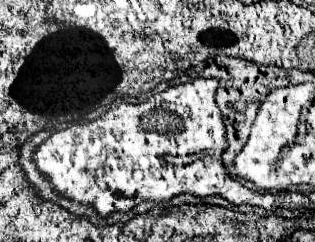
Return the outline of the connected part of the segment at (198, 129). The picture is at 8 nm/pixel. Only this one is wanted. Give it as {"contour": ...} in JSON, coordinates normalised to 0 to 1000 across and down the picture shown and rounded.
{"contour":[[[613,326],[600,343],[537,360],[435,434],[384,426],[289,508],[232,517],[168,550],[105,649],[194,806],[295,847],[314,888],[346,888],[378,864],[410,872],[454,831],[530,831],[568,798],[606,798],[625,814],[702,806],[740,847],[835,847],[841,806],[714,731],[721,698],[702,640],[721,616],[721,574],[708,475],[683,426],[689,360],[695,326]]]}

